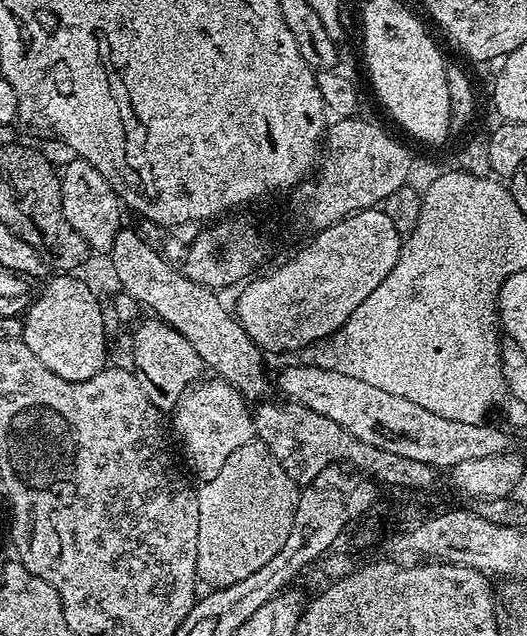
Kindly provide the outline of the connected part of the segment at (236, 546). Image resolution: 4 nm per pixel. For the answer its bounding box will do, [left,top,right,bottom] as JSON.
[197,441,300,589]

